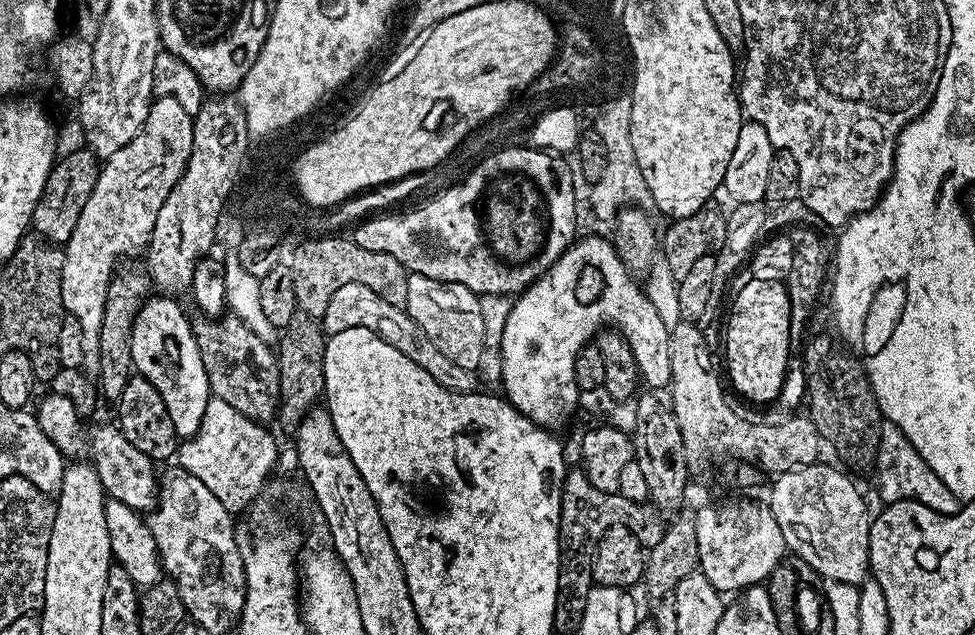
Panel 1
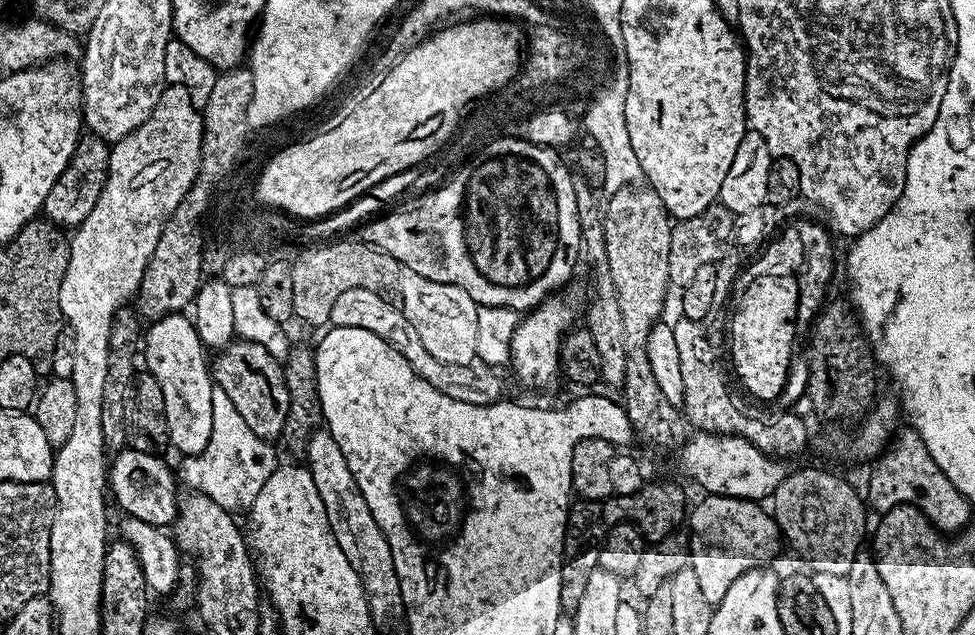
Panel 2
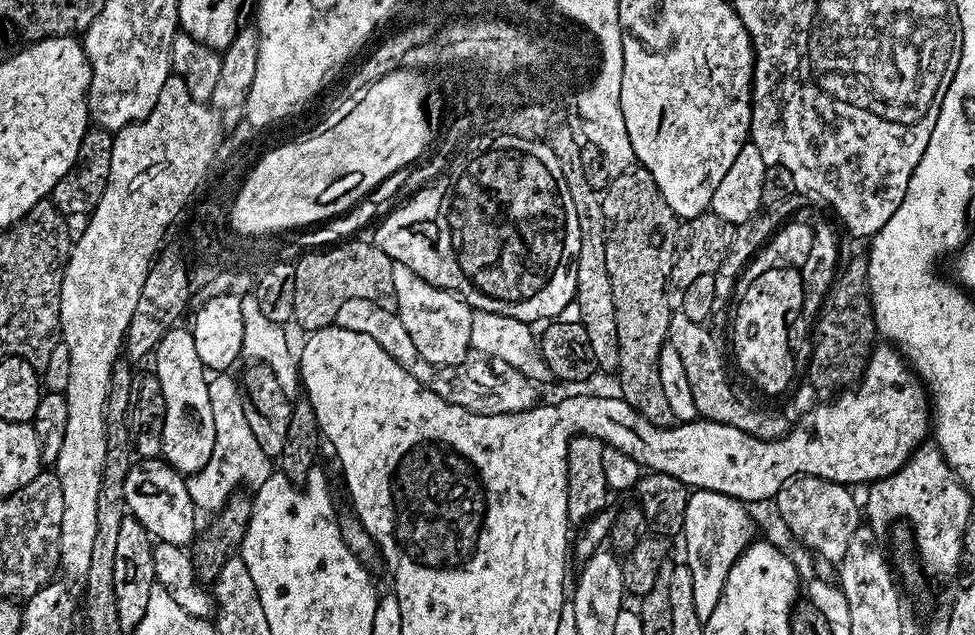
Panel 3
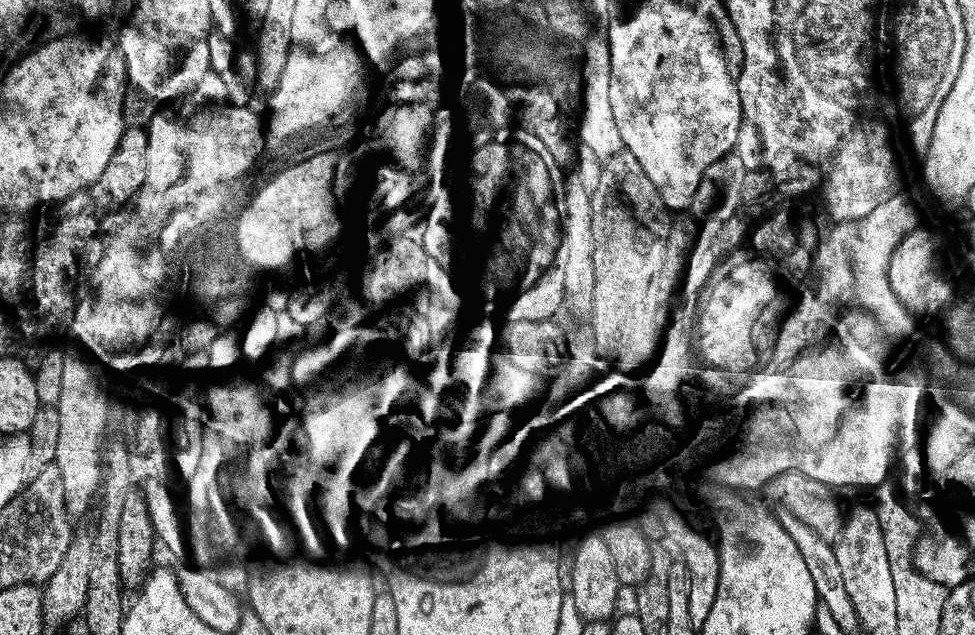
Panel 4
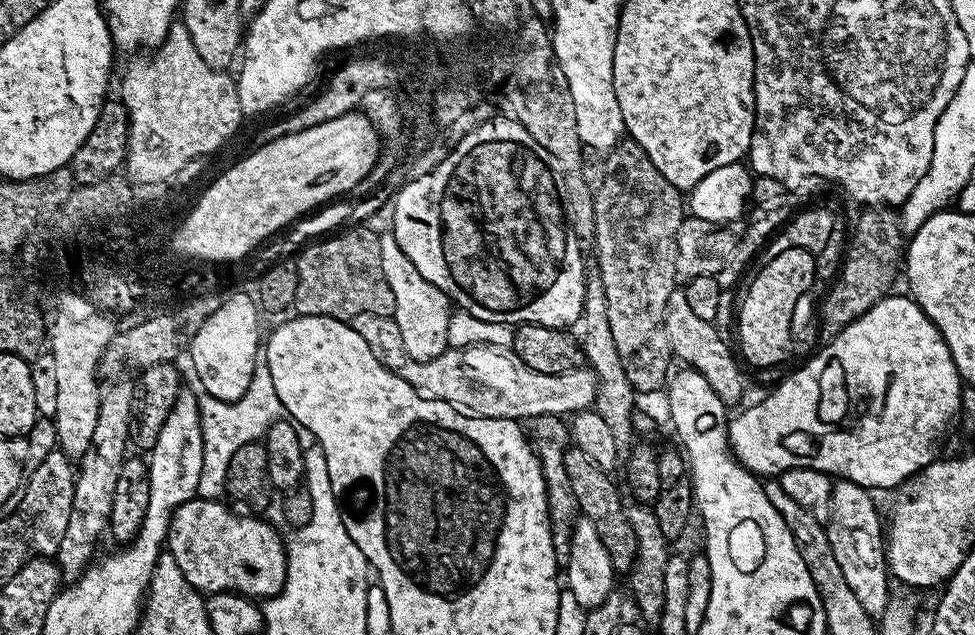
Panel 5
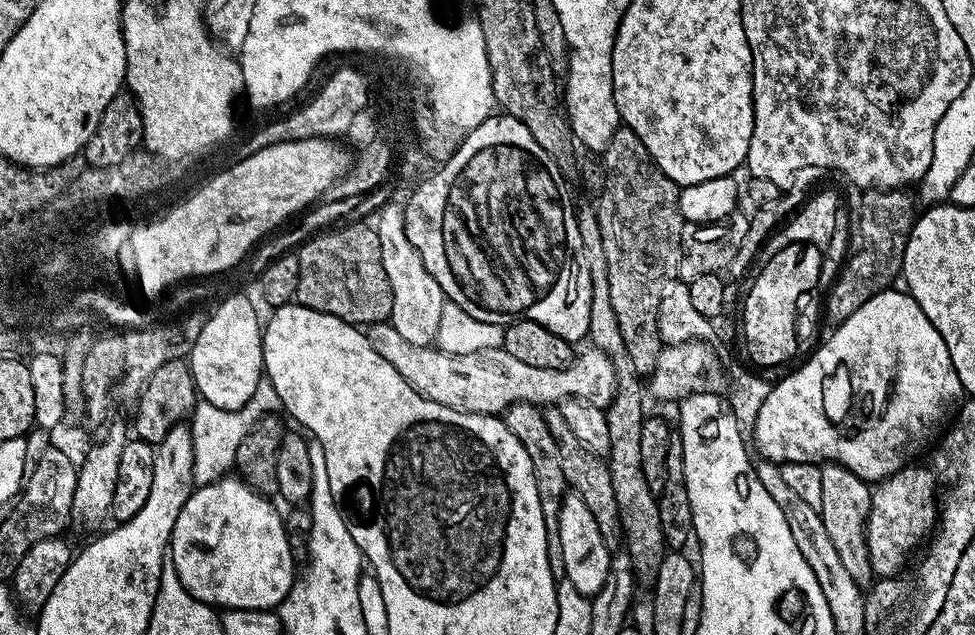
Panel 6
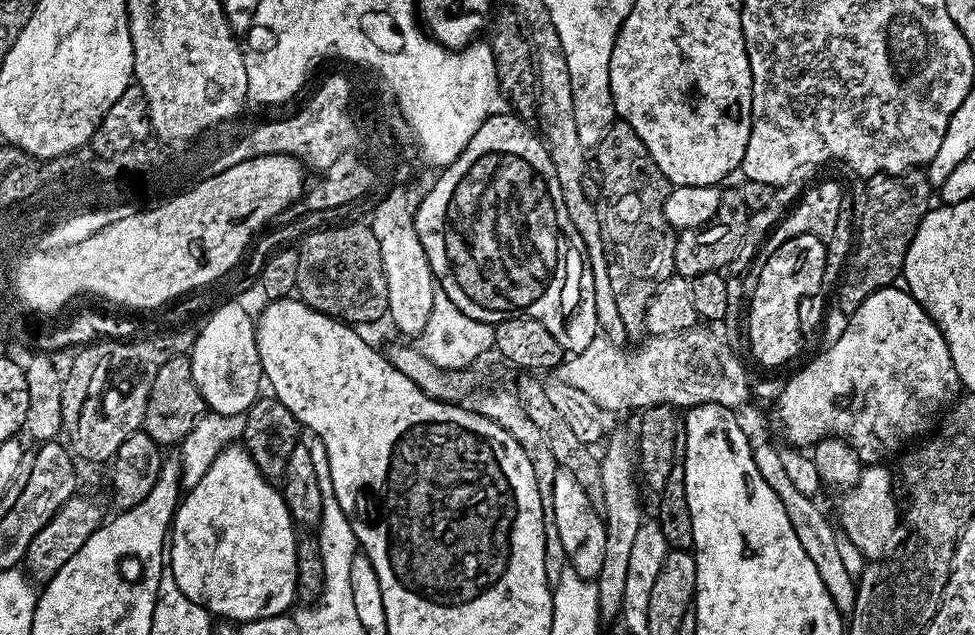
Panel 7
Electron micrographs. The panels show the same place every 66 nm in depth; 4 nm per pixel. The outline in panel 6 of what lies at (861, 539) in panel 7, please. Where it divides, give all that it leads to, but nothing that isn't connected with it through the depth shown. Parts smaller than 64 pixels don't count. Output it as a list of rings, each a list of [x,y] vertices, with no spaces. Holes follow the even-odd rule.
[[[915,464],[907,465],[892,476],[879,481],[872,488],[871,508],[868,511],[865,536],[867,538],[867,552],[870,558],[873,575],[883,578],[897,576],[901,573],[900,566],[905,562],[908,554],[919,544],[922,536],[927,537],[934,529],[938,520],[938,500],[934,498],[938,478],[933,469],[918,468]]]

